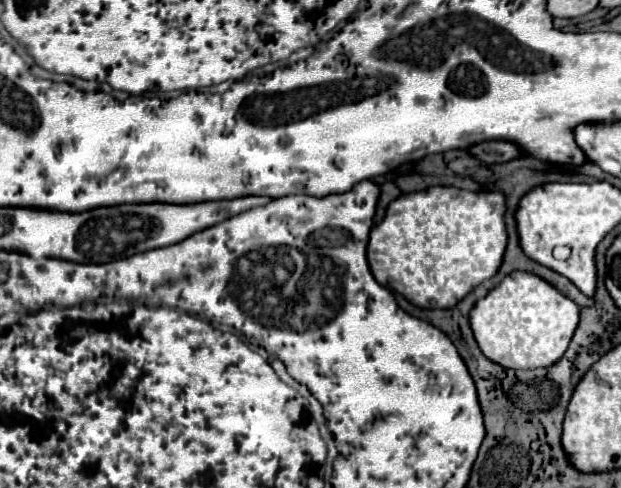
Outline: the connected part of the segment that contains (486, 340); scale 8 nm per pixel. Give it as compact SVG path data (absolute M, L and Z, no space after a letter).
M511 272L471 310L471 328L481 352L505 368L533 370L555 364L567 350L579 324L579 306L555 290L547 280Z

